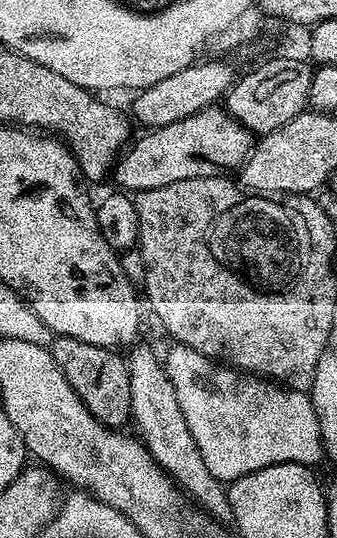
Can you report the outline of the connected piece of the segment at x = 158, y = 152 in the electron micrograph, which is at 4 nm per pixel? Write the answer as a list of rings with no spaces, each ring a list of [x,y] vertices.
[[[223,107],[202,109],[189,115],[189,119],[169,123],[142,135],[144,137],[136,141],[134,138],[120,152],[113,166],[113,178],[119,184],[116,186],[131,195],[169,187],[169,183],[177,183],[181,179],[230,174],[230,169],[235,171],[242,166],[253,148],[252,134]]]

